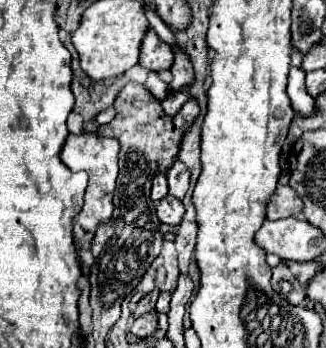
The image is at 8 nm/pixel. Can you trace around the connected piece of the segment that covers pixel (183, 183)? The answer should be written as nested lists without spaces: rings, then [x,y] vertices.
[[[175,160],[173,166],[167,172],[167,180],[169,180],[169,194],[175,198],[183,198],[187,188],[189,188],[189,172],[187,166],[181,160]]]

